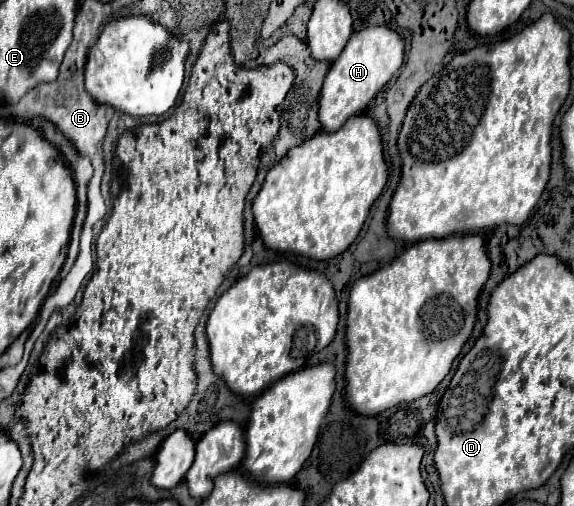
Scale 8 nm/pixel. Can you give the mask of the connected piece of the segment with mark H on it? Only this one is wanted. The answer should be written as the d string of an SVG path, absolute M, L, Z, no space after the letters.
M370 26L352 34L344 52L332 62L318 100L318 120L324 132L336 132L350 116L360 114L378 90L396 74L404 62L404 40L388 26Z

